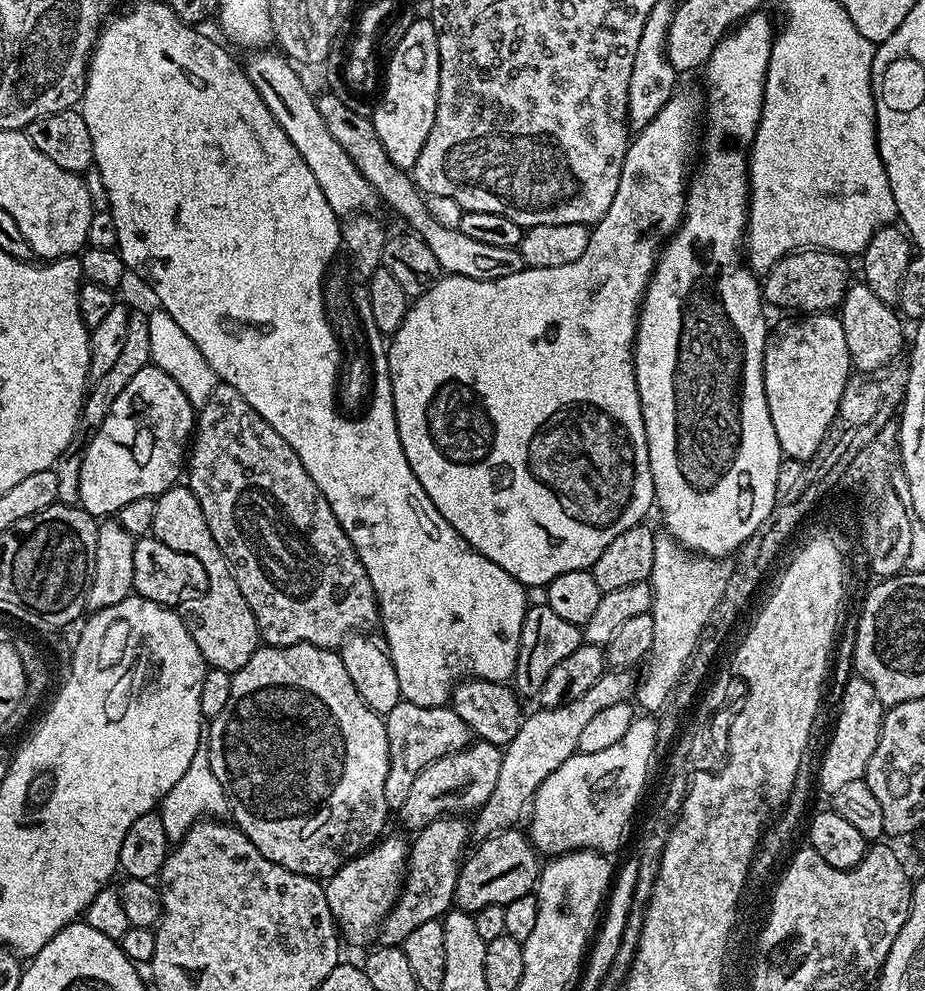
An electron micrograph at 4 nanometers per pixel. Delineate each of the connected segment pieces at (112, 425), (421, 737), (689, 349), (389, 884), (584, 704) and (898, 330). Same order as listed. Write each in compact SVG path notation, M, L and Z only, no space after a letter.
M151 362L138 370L126 390L114 398L106 422L92 433L92 441L82 458L79 507L97 518L108 518L138 498L155 498L173 487L179 476L181 479L197 415L190 398L182 394L182 386L166 370Z
M403 698L384 716L386 738L390 742L390 771L386 774L386 802L389 809L398 810L406 802L406 794L410 794L410 786L414 786L414 778L430 766L430 762L438 762L451 752L460 752L473 743L474 737L470 726L458 718L458 714L450 706L435 708L434 706L418 706Z
M761 10L747 16L740 21L731 32L727 32L714 46L714 54L710 54L707 64L702 69L704 80L708 83L706 91L706 120L708 129L702 132L702 152L700 169L695 169L690 180L690 187L684 202L684 218L676 233L670 237L659 253L656 268L652 272L652 280L648 289L644 291L644 302L640 306L640 319L636 321L636 342L634 345L633 362L636 367L636 381L638 382L638 398L642 406L642 418L646 426L646 446L650 458L650 474L652 475L652 491L654 504L660 508L660 516L664 519L663 526L668 535L672 536L685 549L706 557L724 558L735 553L758 530L758 526L770 514L770 510L777 503L774 482L780 477L780 462L782 453L778 434L774 434L774 422L770 418L770 406L766 402L764 389L764 343L768 341L770 324L764 321L766 301L762 295L762 284L757 273L753 272L746 263L746 233L748 231L748 158L752 150L752 143L756 138L756 131L760 125L760 115L764 105L764 91L766 90L766 74L770 66L772 44L776 40L777 29L772 28L772 20L767 11Z
M387 836L343 864L333 876L327 877L324 884L326 902L333 917L339 921L339 931L349 932L356 944L366 943L368 935L383 925L384 917L392 911L392 905L396 903L402 891L410 848L398 837Z
M628 670L605 671L604 676L598 678L598 682L586 690L586 694L582 694L582 698L574 698L557 708L537 707L537 712L529 716L527 713L521 719L518 734L514 734L509 744L503 745L500 754L502 766L498 766L498 786L494 786L490 798L486 798L484 805L475 813L476 822L474 820L471 823L470 836L473 841L486 840L519 825L520 815L523 812L525 815L542 782L546 782L546 778L550 778L550 774L554 774L554 770L558 770L566 758L576 755L586 722L590 722L590 718L594 718L594 714L606 706L623 704L633 699L632 674Z
M849 283L838 315L842 322L842 330L846 334L846 346L852 356L852 366L857 373L871 374L879 371L884 365L893 362L903 344L905 347L905 321L901 313L893 305L882 302L882 298L878 298L878 294L874 294L874 290L870 290L868 284Z

